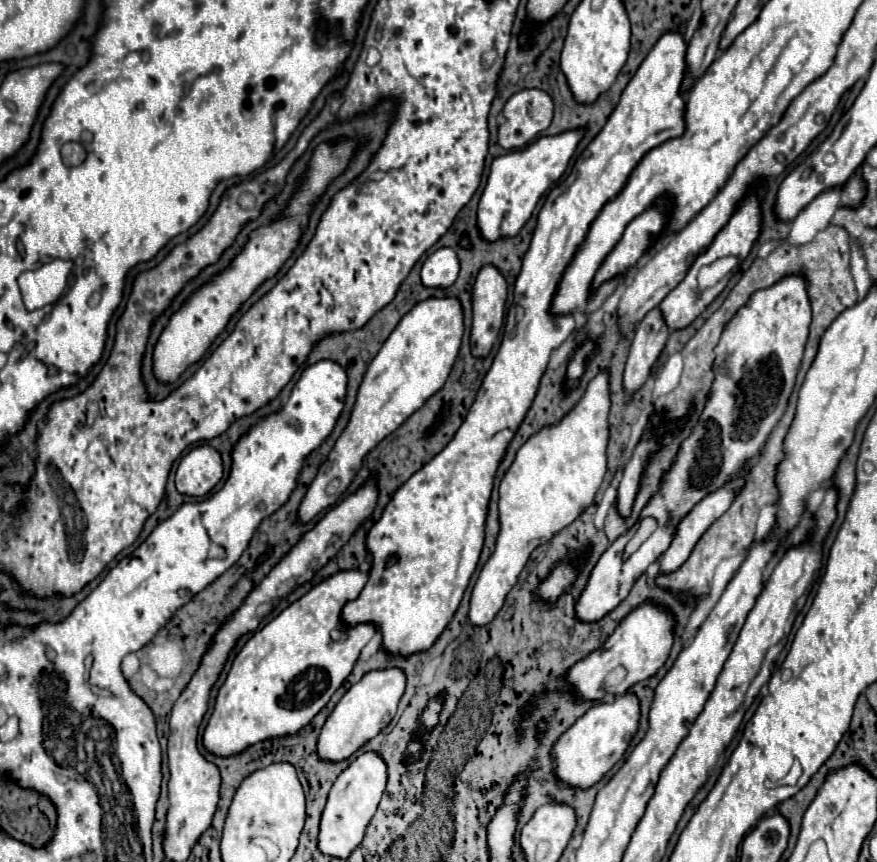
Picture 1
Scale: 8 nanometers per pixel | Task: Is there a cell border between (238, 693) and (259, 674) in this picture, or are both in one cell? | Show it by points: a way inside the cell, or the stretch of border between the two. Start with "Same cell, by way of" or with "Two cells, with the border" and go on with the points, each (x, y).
Same cell, by way of (245, 680)

